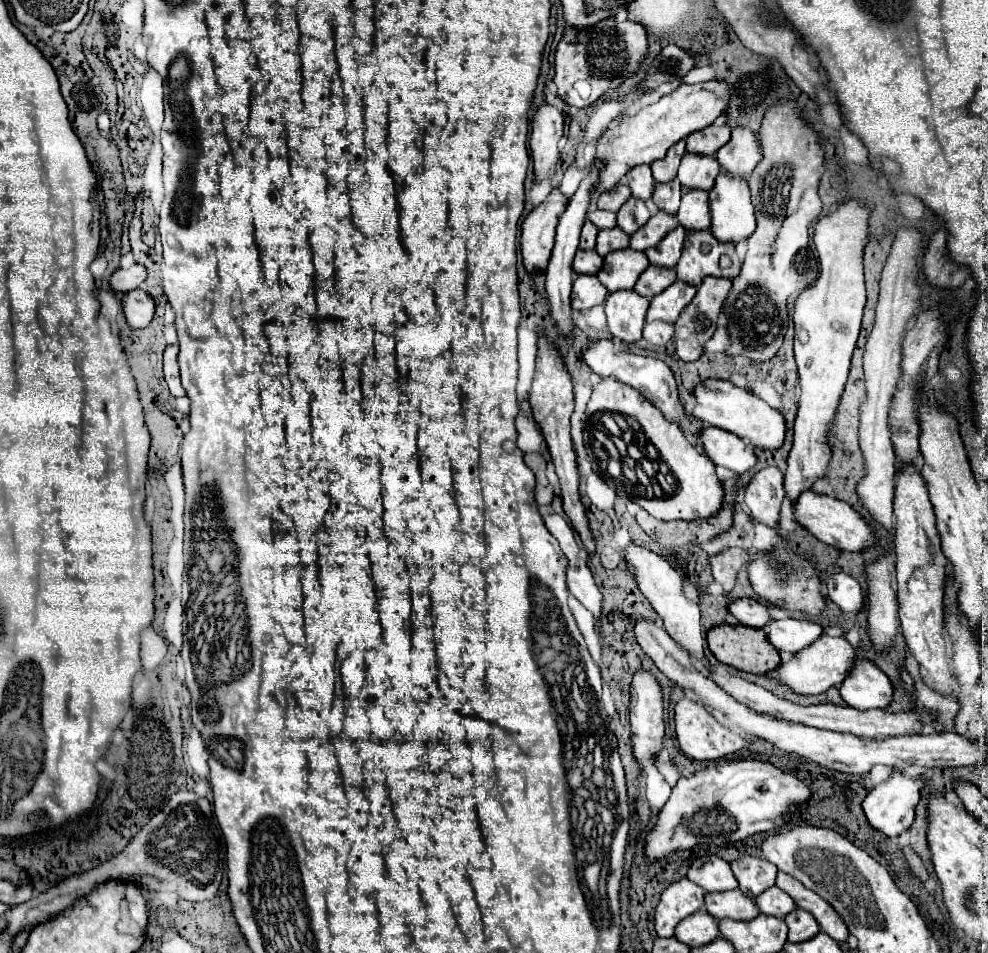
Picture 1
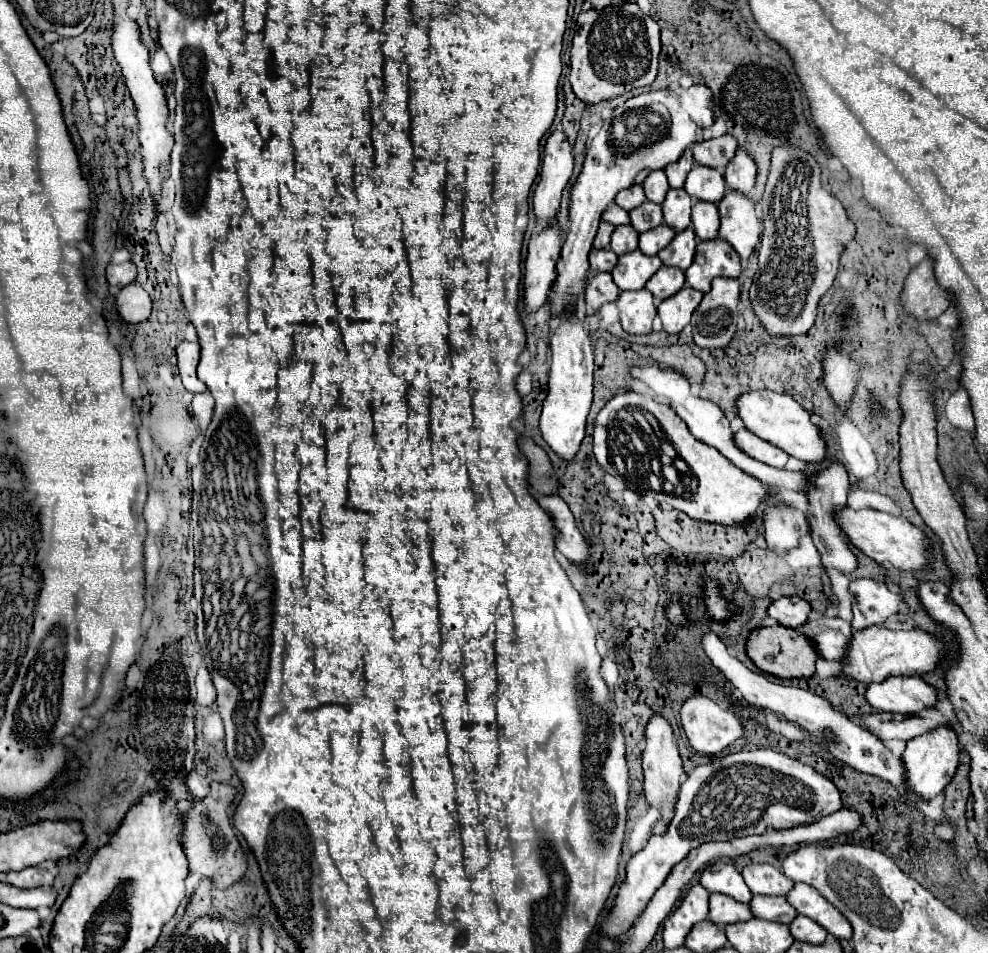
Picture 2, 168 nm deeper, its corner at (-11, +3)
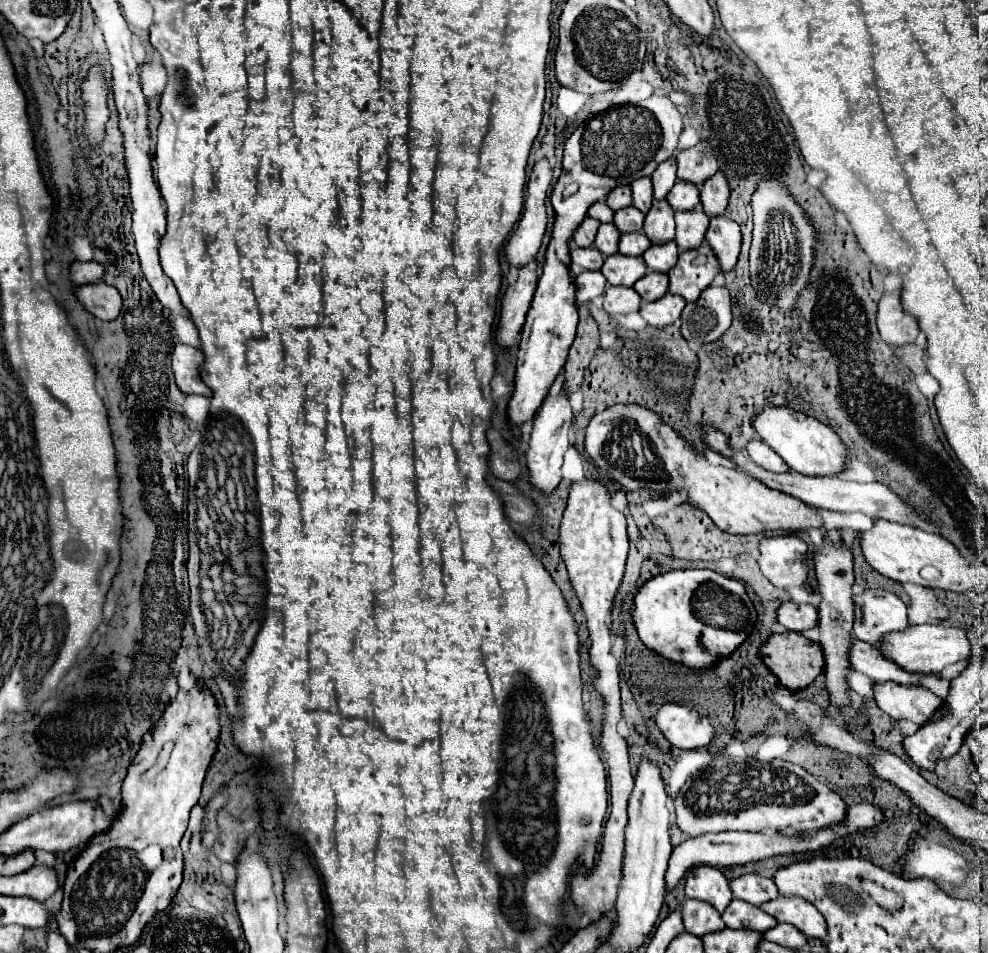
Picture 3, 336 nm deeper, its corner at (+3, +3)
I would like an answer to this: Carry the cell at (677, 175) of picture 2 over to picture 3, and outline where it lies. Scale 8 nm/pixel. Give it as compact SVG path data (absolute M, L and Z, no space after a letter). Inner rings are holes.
M667 159L663 161L651 175L653 179L653 191L655 191L655 199L665 199L667 193L671 191L671 187L675 185L677 177L675 177L675 171L677 171L677 163L675 159Z

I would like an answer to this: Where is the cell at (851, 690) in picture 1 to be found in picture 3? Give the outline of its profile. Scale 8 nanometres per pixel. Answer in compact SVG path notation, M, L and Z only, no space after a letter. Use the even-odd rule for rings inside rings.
M897 683L875 685L875 701L893 719L907 719L919 727L941 711L945 701L927 687L901 687Z

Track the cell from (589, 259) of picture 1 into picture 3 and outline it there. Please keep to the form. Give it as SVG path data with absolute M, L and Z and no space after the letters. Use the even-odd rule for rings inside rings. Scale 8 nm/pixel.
M573 247L571 249L571 263L577 263L581 269L585 269L585 267L603 267L603 261L605 261L605 257L595 247L587 247L587 249Z

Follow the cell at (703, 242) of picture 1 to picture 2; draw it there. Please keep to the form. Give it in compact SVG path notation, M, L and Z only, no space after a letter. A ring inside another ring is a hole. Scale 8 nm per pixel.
M709 239L697 243L697 253L691 267L685 271L689 287L707 293L715 277L739 277L741 259L725 239Z

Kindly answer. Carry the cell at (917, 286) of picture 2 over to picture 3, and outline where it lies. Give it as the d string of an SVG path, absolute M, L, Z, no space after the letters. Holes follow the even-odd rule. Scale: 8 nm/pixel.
M887 293L879 301L877 311L877 327L881 333L881 339L891 347L909 345L917 339L919 327L917 321L911 315L905 315L901 307L901 293Z

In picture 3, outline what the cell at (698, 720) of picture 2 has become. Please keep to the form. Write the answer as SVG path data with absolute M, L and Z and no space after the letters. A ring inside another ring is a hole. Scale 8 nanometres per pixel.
M667 703L659 709L655 723L665 739L679 749L699 749L711 743L715 731L707 717L701 717L697 711Z

